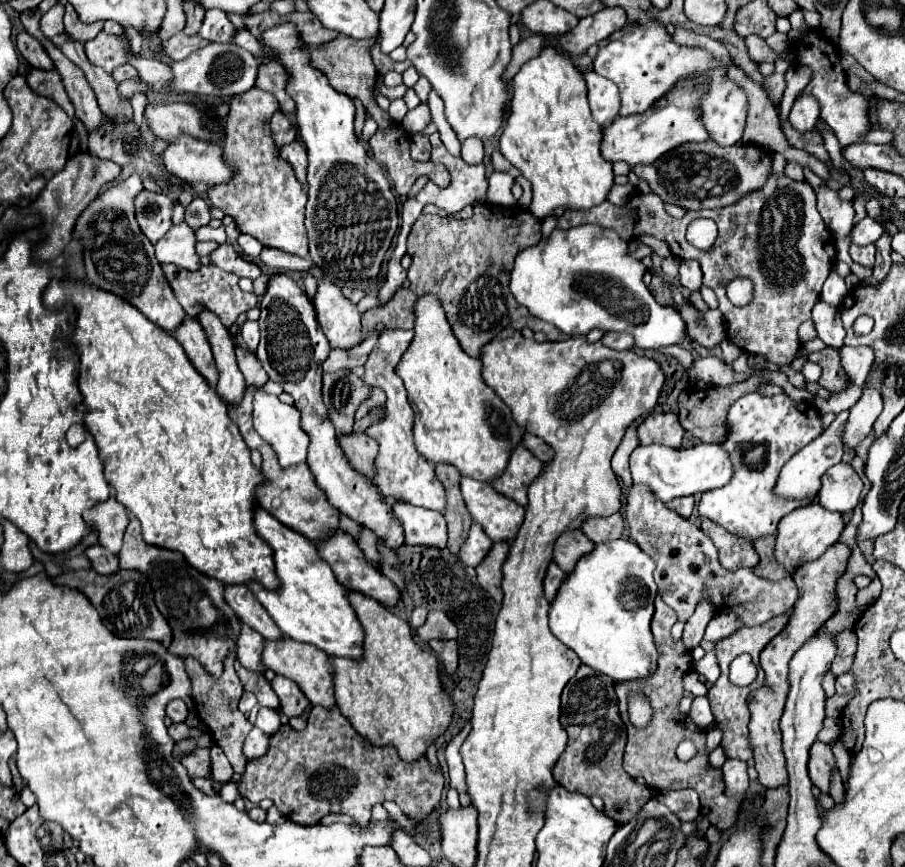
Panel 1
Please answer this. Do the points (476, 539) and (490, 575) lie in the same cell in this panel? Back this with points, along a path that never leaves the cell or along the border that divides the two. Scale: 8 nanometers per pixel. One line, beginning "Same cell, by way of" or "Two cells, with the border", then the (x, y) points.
Two cells, with the border (475, 567), (478, 566), (478, 564), (480, 564), (480, 562), (482, 562), (482, 560), (488, 555), (488, 552), (490, 551), (493, 542)

